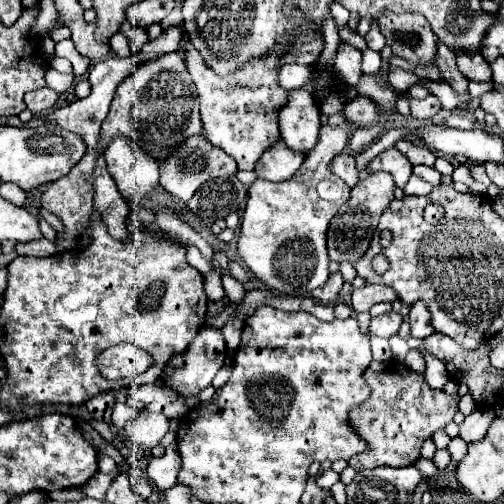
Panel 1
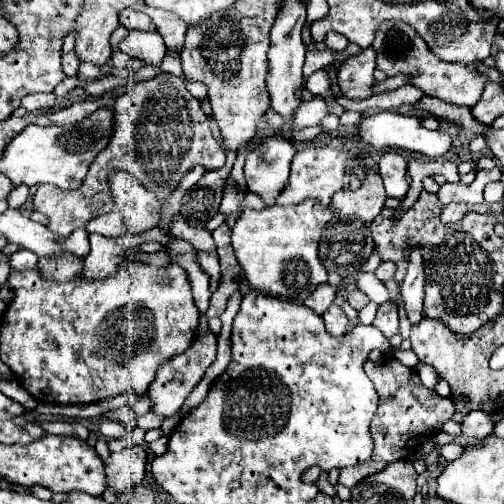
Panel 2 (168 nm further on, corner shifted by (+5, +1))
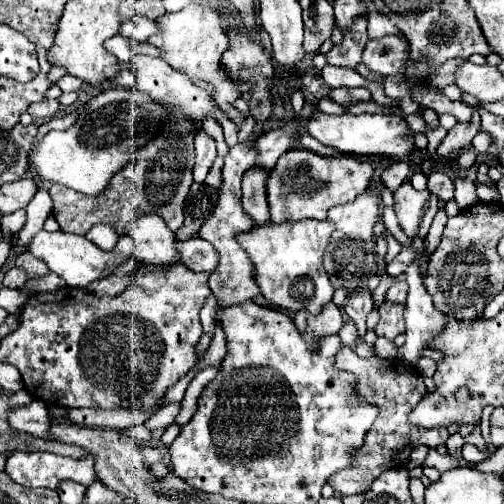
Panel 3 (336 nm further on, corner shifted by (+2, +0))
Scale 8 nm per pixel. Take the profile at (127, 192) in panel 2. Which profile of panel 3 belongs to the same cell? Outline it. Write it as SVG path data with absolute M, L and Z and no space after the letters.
M146 214L146 216L138 216L134 222L128 224L128 234L134 240L134 256L138 260L144 262L144 266L170 266L170 264L178 264L178 252L174 248L174 234L166 228L166 222L158 216L158 214Z

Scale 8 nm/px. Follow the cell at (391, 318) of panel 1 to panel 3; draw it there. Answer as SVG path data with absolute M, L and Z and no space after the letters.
M386 300L378 308L378 312L380 312L380 322L374 328L378 336L386 336L388 340L394 340L398 334L404 332L404 318L402 318L404 304L392 304Z

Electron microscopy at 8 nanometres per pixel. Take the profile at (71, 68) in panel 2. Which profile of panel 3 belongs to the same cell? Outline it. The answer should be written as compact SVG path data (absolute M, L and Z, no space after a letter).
M66 74L66 76L62 76L56 84L60 86L60 90L62 90L62 92L72 92L72 90L80 90L82 80L80 80L80 78L76 78L76 76Z

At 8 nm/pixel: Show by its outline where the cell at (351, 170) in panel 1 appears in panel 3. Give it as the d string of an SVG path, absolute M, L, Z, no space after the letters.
M292 150L278 160L270 178L268 178L268 204L270 204L270 220L274 224L280 222L296 222L296 220L324 220L328 210L338 204L352 202L360 192L364 192L374 180L374 168L368 160L346 156L336 160L326 160L320 166L310 168L310 152L308 150Z

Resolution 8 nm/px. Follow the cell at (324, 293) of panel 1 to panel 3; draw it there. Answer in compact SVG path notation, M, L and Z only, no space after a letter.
M332 302L326 308L322 308L322 312L318 316L310 316L310 312L296 312L292 314L294 324L298 326L298 330L312 334L312 338L320 338L320 336L328 336L328 334L336 334L344 320L342 320L342 312L340 308Z

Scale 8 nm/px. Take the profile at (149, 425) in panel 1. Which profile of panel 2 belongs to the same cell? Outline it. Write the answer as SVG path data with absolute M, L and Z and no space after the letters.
M131 445L119 453L111 453L105 461L107 487L117 495L127 495L145 477L147 451L141 445Z

